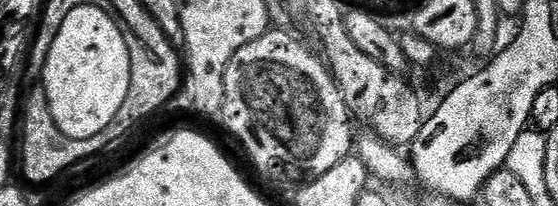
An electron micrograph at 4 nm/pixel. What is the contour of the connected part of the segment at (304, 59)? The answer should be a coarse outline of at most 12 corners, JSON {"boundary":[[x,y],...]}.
{"boundary":[[270,28],[226,68],[224,122],[276,182],[354,150],[327,65]]}

